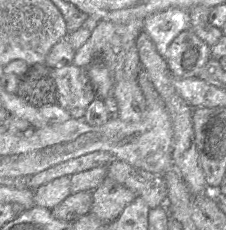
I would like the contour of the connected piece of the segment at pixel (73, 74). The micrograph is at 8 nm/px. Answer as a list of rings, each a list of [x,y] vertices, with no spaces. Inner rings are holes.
[[[75,64],[53,68],[57,88],[57,103],[72,118],[84,117],[87,107],[96,98],[87,70]]]

